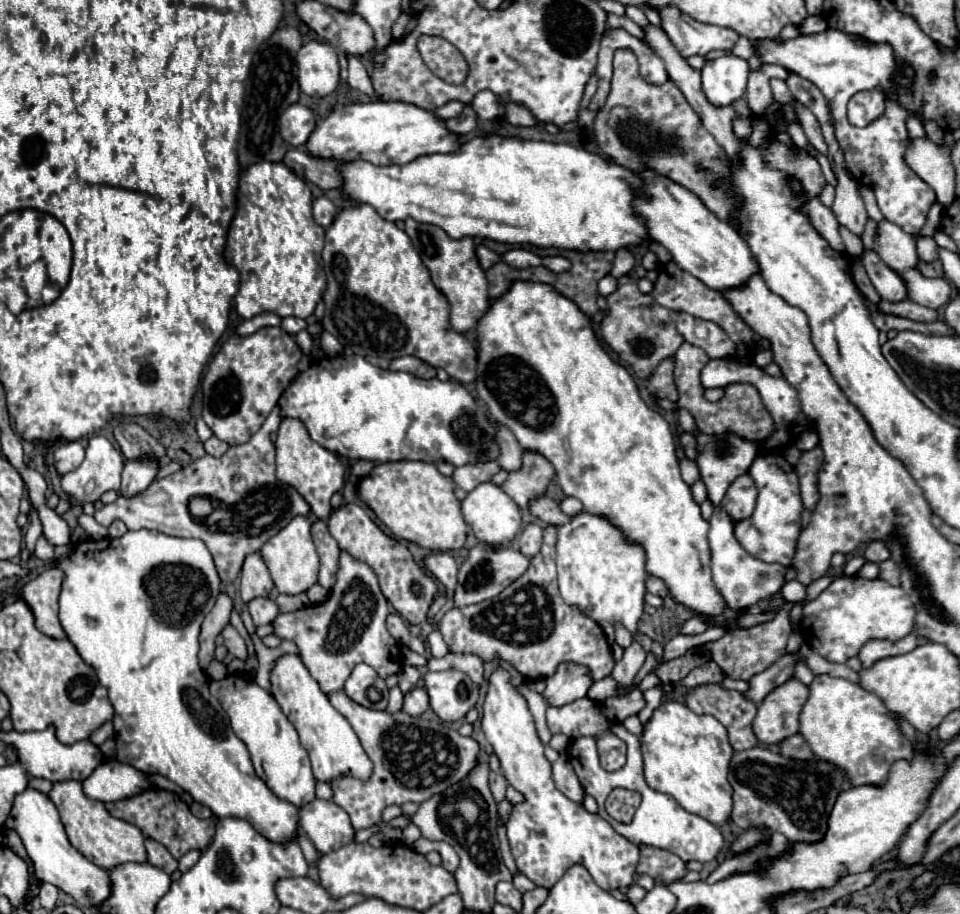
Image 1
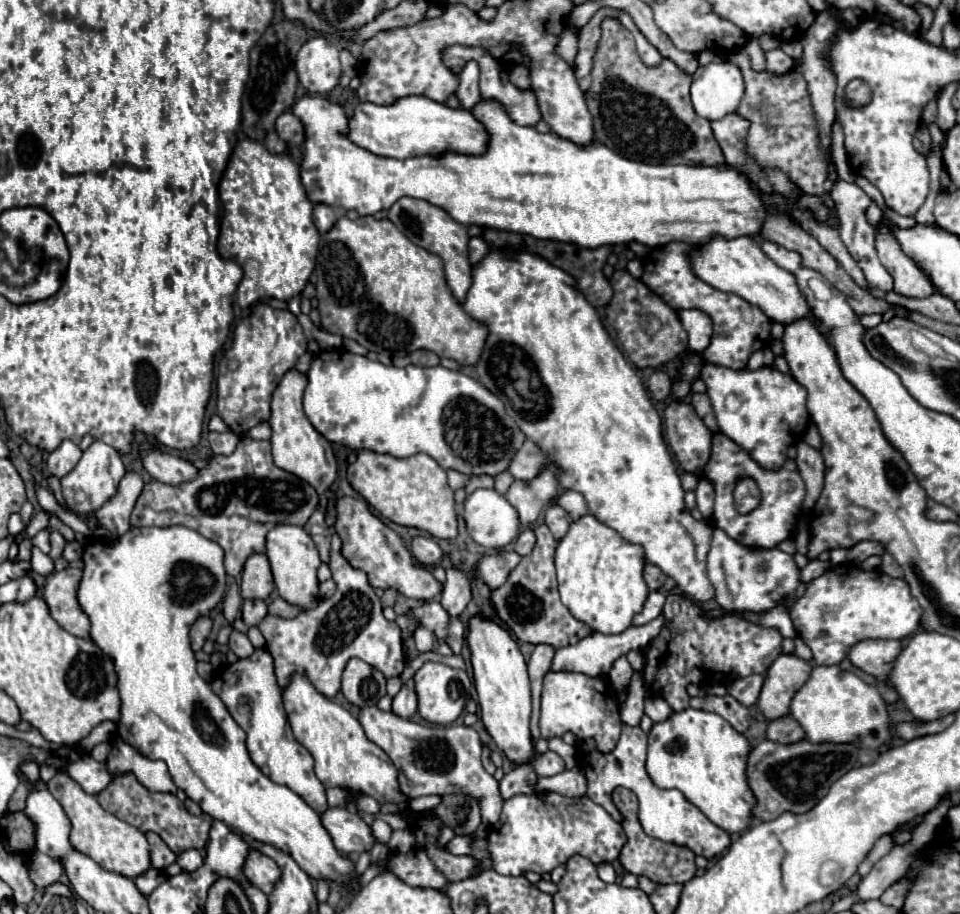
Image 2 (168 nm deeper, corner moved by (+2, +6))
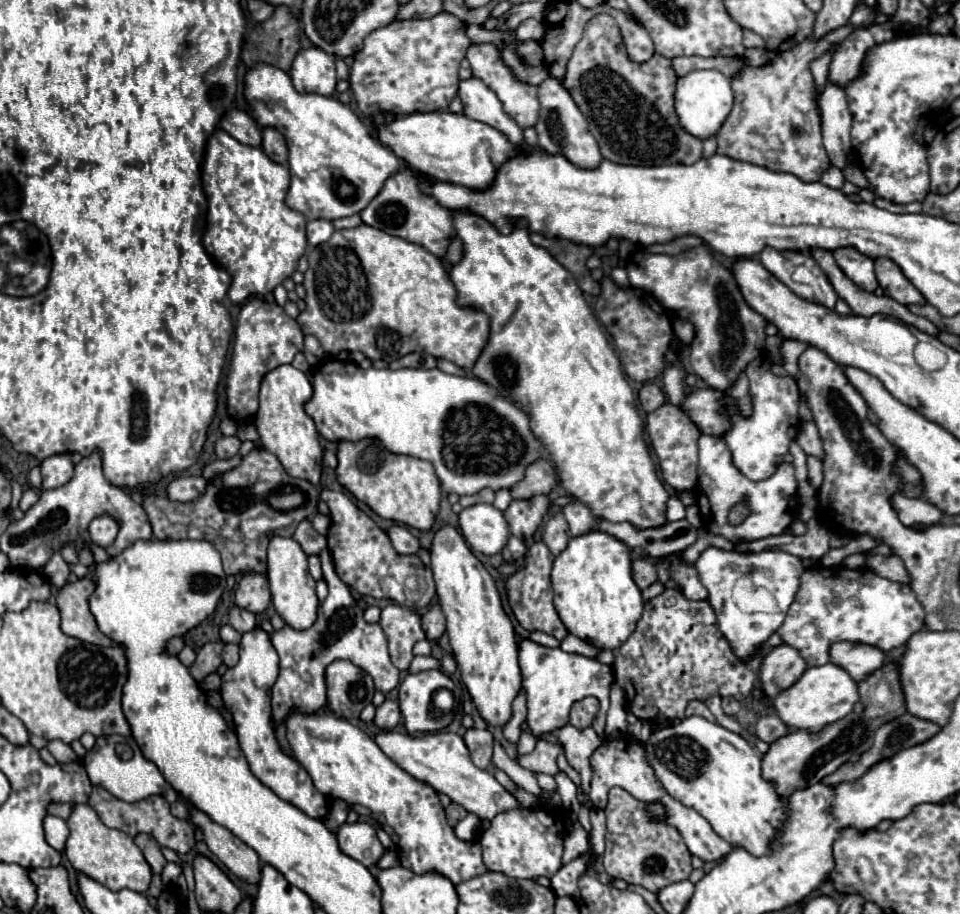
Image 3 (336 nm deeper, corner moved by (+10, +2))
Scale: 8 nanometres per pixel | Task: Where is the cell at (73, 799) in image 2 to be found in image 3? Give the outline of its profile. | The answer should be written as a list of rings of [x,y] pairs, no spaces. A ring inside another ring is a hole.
[[[74,805],[66,825],[70,829],[70,837],[66,841],[66,857],[76,871],[96,879],[112,891],[128,887],[132,891],[144,893],[148,889],[152,871],[132,837],[118,829],[106,827],[90,805]]]

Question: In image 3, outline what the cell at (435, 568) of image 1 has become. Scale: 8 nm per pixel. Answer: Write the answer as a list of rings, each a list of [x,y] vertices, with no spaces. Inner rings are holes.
[[[392,527],[388,535],[400,555],[416,555],[420,551],[420,541],[406,527]]]

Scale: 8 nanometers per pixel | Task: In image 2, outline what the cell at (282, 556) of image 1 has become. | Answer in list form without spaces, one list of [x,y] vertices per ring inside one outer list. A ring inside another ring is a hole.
[[[276,525],[270,533],[268,533],[268,543],[266,543],[268,551],[268,561],[272,565],[272,575],[274,575],[274,583],[276,589],[280,593],[280,597],[290,603],[290,605],[298,605],[300,609],[312,609],[320,599],[318,599],[318,577],[316,571],[320,567],[320,557],[316,551],[314,541],[310,539],[310,535],[296,525]]]

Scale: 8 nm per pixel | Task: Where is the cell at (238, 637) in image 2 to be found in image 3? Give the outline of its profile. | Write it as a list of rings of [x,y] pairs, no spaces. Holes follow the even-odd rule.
[[[226,643],[222,651],[222,659],[228,667],[234,667],[238,663],[238,645],[236,643]]]

